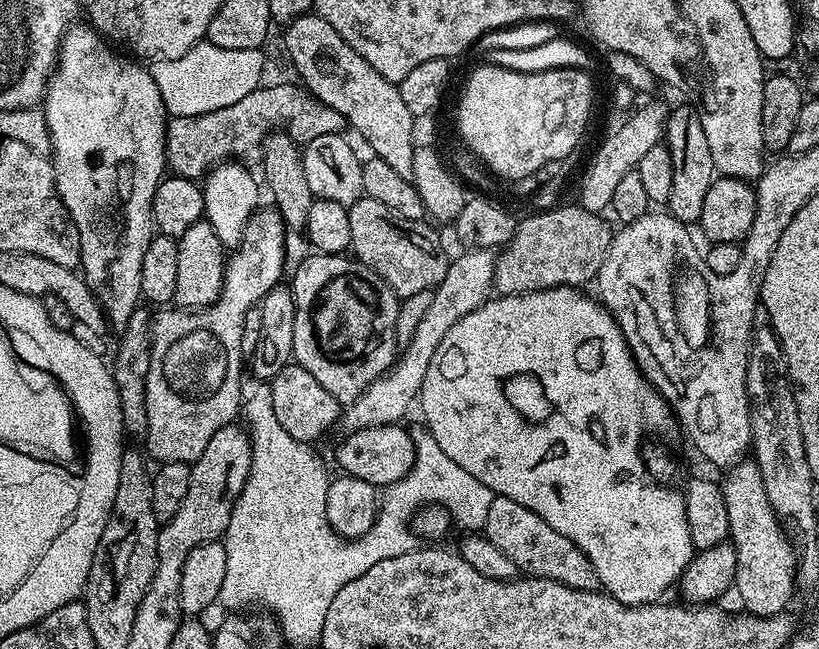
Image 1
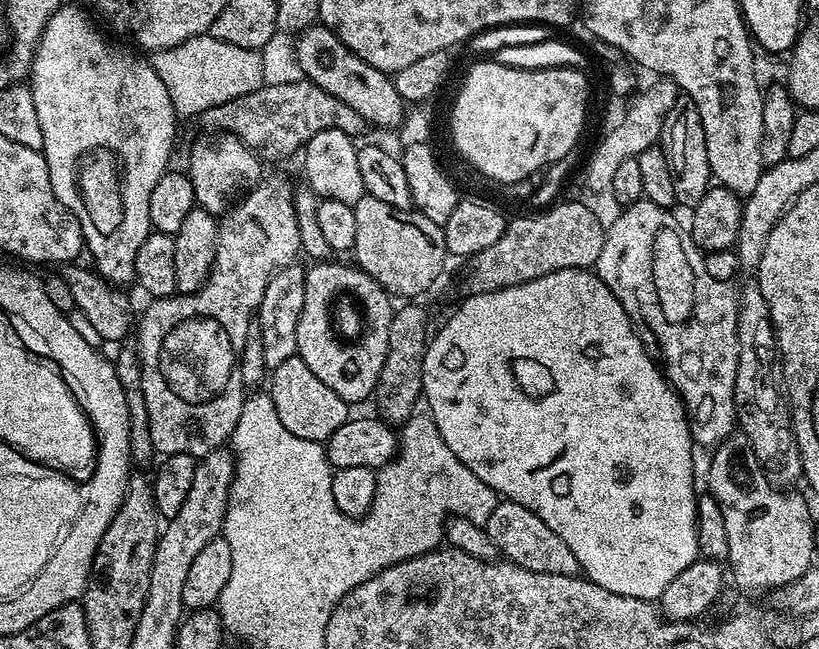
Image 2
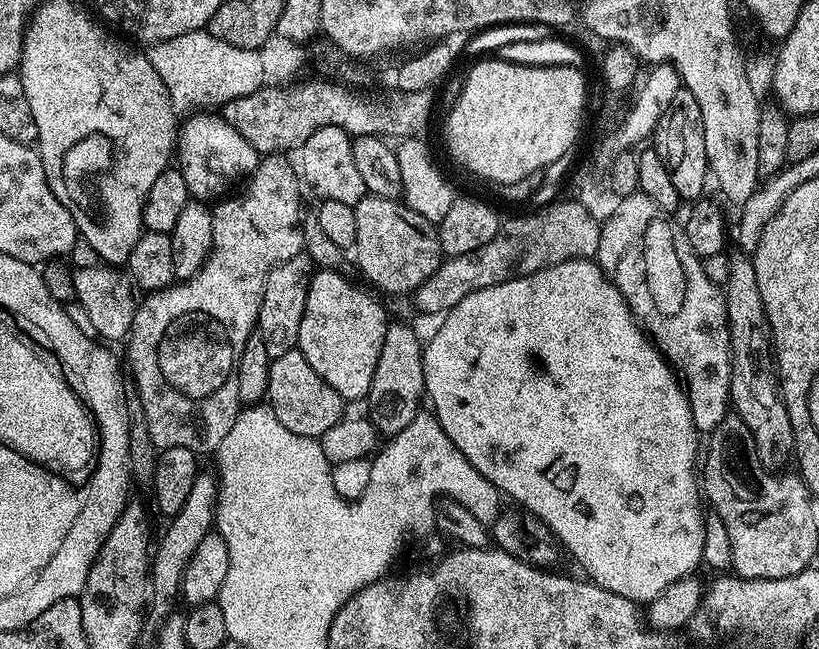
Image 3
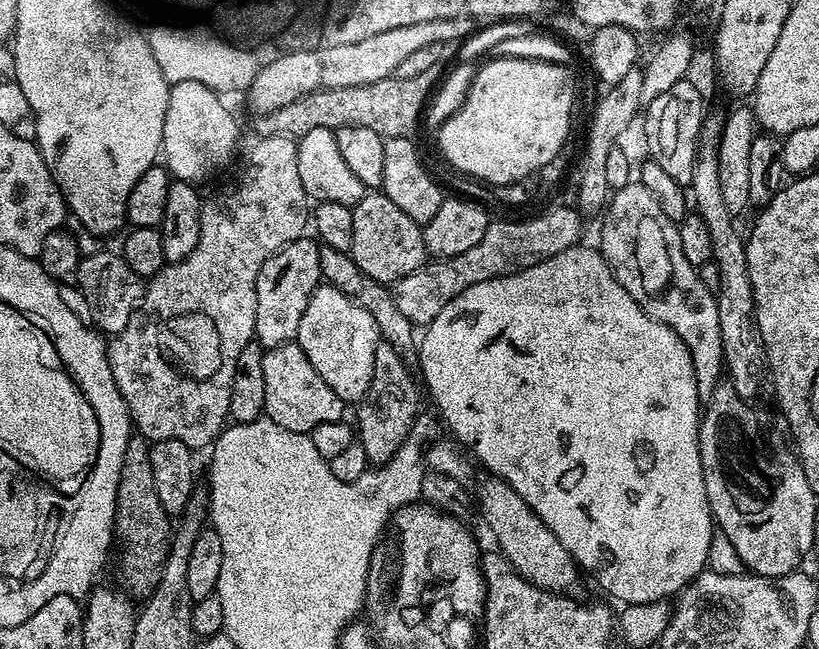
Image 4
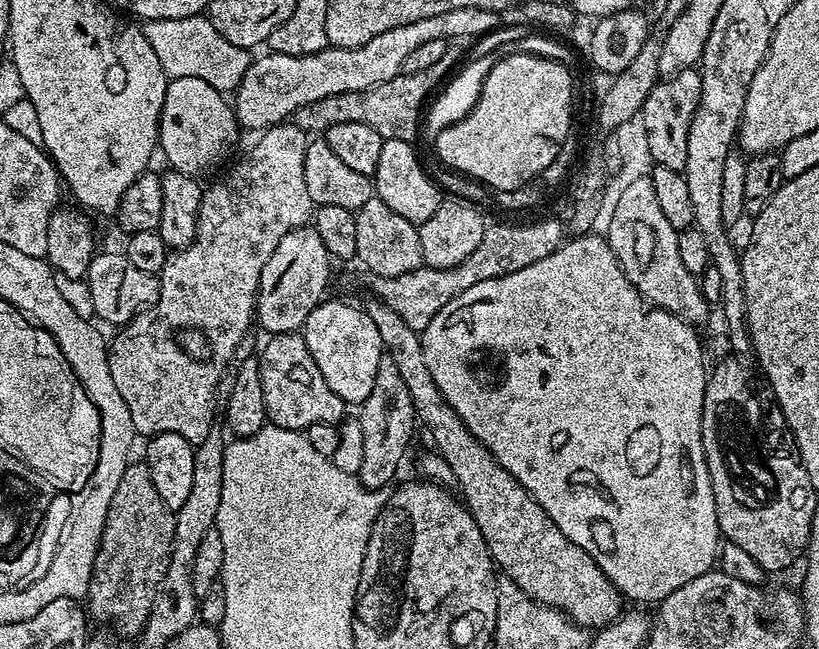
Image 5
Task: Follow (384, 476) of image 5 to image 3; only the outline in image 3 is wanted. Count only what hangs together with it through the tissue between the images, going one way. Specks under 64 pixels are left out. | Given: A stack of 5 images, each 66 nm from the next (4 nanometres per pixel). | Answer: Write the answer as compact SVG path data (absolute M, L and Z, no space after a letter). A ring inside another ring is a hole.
M389 323L386 330L386 338L382 346L382 354L378 354L378 366L374 366L374 378L370 382L370 390L366 397L366 405L368 404L367 419L371 420L373 427L381 437L391 438L396 436L402 430L406 430L406 426L410 426L410 422L421 411L420 396L425 395L424 390L424 353L422 351L422 340L416 337L416 332L408 324Z

